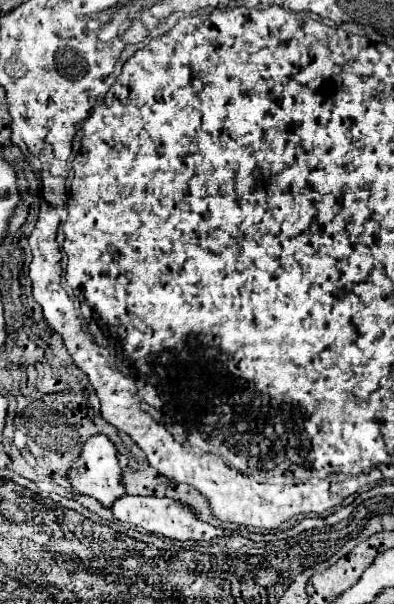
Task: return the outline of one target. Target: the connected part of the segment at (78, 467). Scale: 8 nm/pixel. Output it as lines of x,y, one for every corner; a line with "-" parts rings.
101,434
91,436
83,448
81,454
71,462
69,472
67,472
69,484
73,486
75,492
79,494
87,494
91,498
95,498
97,502
101,502
103,506
111,506
111,500
117,500
119,496
123,496
123,488
119,484
119,462
115,456
115,446

